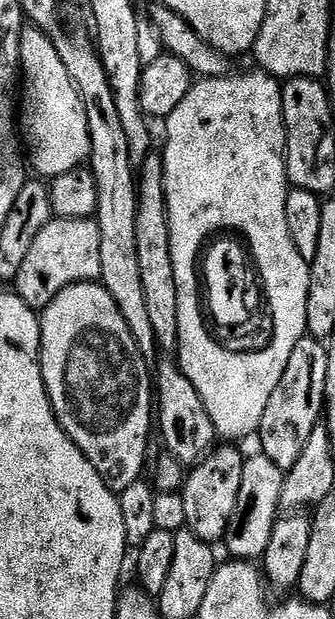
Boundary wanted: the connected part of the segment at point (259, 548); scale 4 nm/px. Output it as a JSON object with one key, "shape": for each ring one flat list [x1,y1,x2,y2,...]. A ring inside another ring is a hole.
{"shape":[[263,452,256,457,248,456,241,471,241,491,237,494,237,507,233,507,233,519,229,519,225,546,235,559,254,562,262,558,265,547,269,547,269,535,273,535,275,522,281,516,281,491,285,471,273,463]]}

